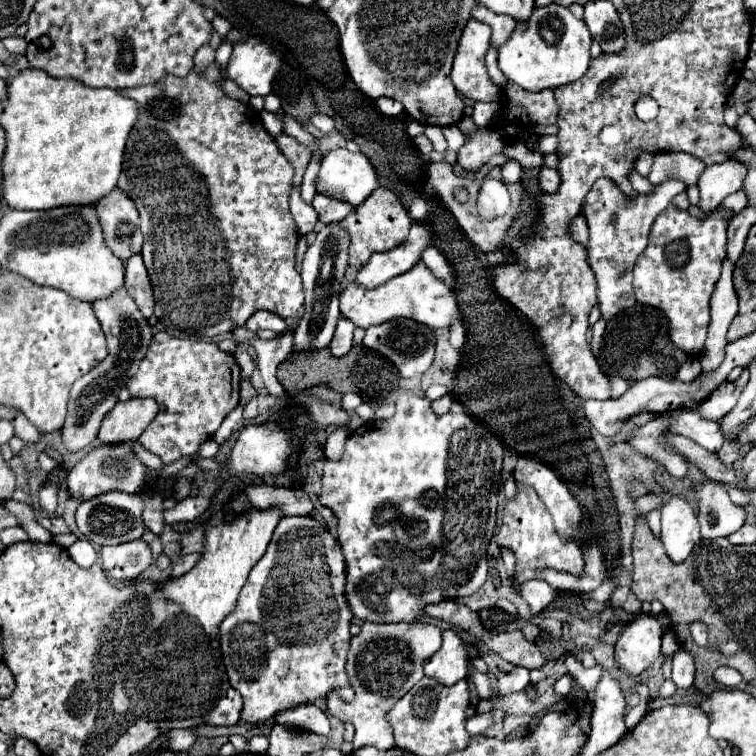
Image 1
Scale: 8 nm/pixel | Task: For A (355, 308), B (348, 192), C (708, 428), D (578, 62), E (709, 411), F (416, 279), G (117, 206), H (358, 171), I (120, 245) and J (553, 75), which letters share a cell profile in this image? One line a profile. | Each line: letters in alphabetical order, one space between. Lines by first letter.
A F
B H
C
D J
E
G I

